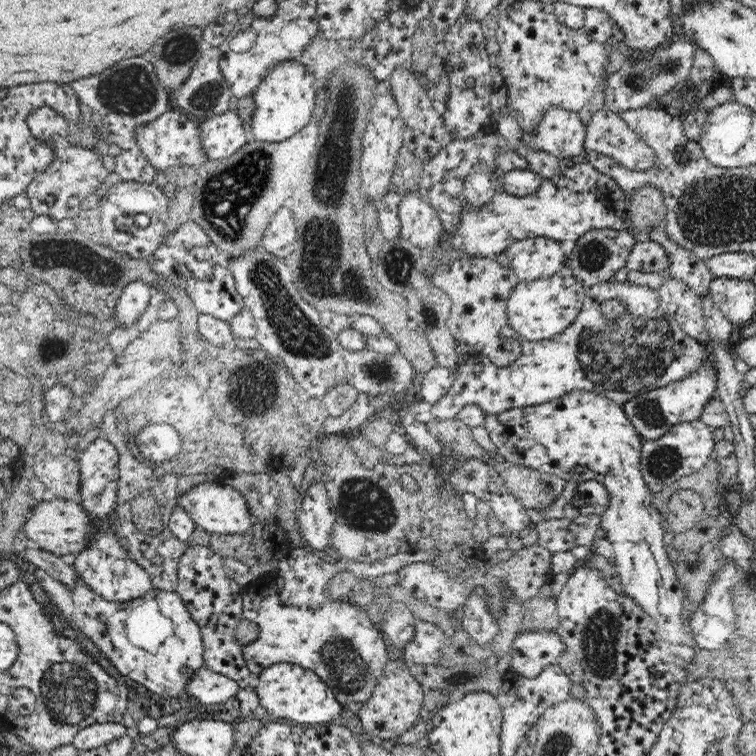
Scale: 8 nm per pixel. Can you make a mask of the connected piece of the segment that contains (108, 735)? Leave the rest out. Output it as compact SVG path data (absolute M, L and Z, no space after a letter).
M94 723L76 733L73 745L79 751L87 751L108 744L124 735L126 735L126 727L122 723Z

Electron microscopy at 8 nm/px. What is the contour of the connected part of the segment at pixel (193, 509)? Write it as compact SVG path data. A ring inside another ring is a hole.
M200 484L186 492L180 498L180 507L186 509L196 526L206 531L218 534L242 534L252 528L254 517L250 514L248 503L244 495L230 486L218 486L218 484Z

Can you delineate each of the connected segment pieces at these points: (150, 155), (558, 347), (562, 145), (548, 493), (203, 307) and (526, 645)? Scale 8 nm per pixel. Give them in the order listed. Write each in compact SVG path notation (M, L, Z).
M173 107L157 120L139 127L136 132L137 146L144 152L148 162L152 162L159 172L168 168L193 166L195 168L209 162L200 138L198 121Z
M610 280L595 284L585 291L582 309L574 322L551 339L529 341L518 335L509 324L506 325L499 336L515 338L522 345L520 357L507 368L498 368L496 364L492 364L488 355L468 354L467 359L462 359L455 381L447 394L432 405L433 417L437 420L450 420L467 404L478 404L487 415L498 414L511 408L547 403L572 391L598 392L622 404L698 372L704 362L702 350L705 343L688 336L674 317L660 310L657 289L632 284L629 280Z
M550 108L533 132L524 132L522 139L535 150L569 161L585 150L587 126L577 113L564 108Z
M507 465L499 469L506 488L530 511L536 512L554 504L564 492L563 478L522 465Z
M216 264L212 276L206 280L188 277L184 285L199 313L212 315L220 320L230 322L234 316L245 308L244 299L236 289L236 281L234 281L230 270L224 268L224 266Z
M554 631L520 634L512 644L512 668L526 678L536 678L545 666L557 664L565 648Z

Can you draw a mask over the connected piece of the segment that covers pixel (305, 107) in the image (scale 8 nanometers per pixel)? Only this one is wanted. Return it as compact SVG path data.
M286 60L270 68L268 75L254 92L255 110L250 123L251 138L264 143L276 143L300 133L312 119L315 92L315 77L297 60Z

